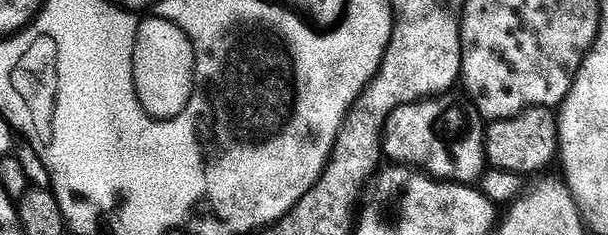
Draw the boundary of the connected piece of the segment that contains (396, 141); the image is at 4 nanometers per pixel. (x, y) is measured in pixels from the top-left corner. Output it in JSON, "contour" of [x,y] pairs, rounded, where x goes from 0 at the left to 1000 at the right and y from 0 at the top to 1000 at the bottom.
{"contour":[[[727,409],[656,451],[641,489],[632,574],[643,574],[643,643],[630,643],[632,664],[648,698],[694,728],[715,762],[738,762],[748,728],[743,647],[725,609],[719,549],[740,447],[742,413]]]}

